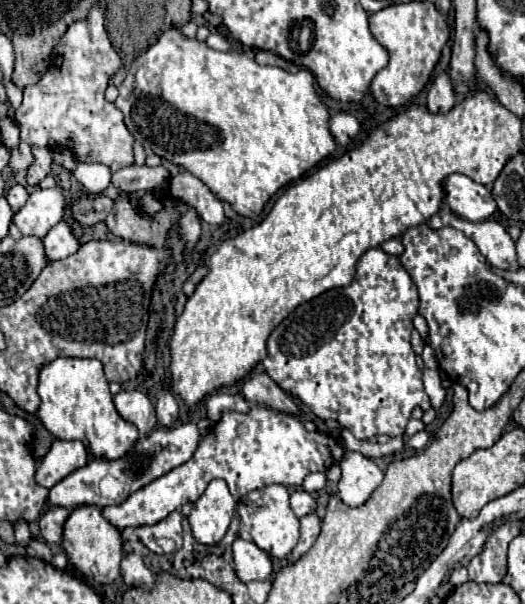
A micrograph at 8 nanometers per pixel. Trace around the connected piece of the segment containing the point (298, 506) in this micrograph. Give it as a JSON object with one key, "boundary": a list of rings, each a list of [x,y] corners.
{"boundary":[[[293,489],[291,493],[291,509],[301,519],[305,515],[311,515],[317,511],[317,501],[303,489]]]}

